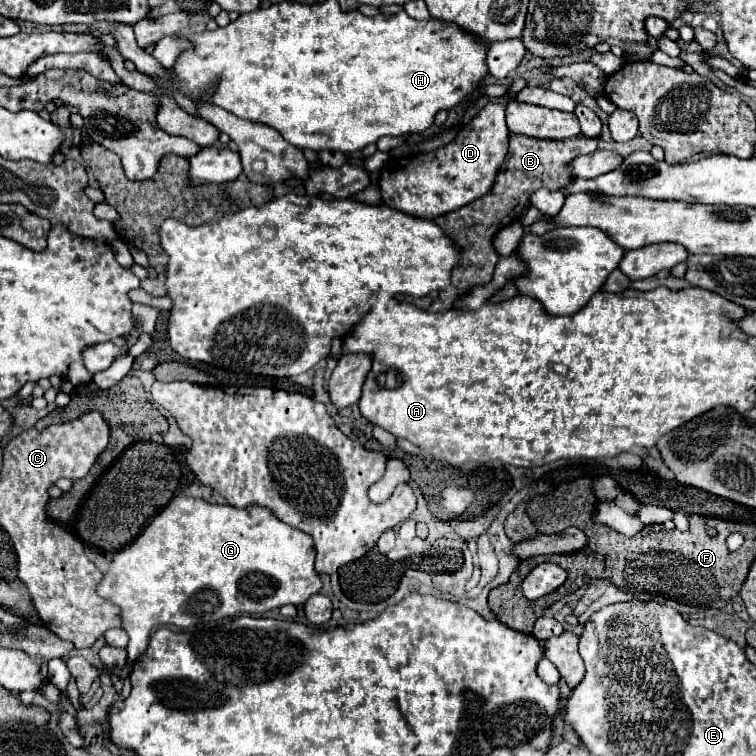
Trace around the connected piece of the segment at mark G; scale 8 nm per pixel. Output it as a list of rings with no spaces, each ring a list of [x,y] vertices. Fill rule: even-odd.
[[[178,494],[152,518],[134,542],[112,554],[110,568],[98,582],[96,592],[120,608],[122,626],[130,636],[126,646],[128,660],[134,662],[146,650],[154,626],[172,624],[190,628],[198,622],[238,616],[244,612],[264,614],[284,604],[302,606],[322,588],[320,576],[314,570],[314,556],[316,550],[312,548],[312,538],[276,520],[266,508],[232,508],[228,504],[210,504],[200,498]]]

